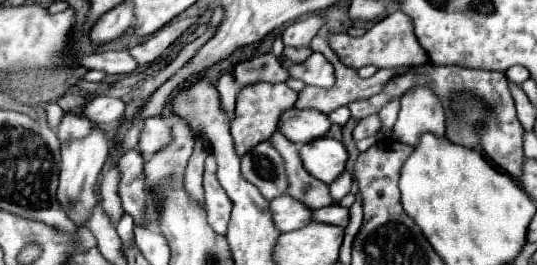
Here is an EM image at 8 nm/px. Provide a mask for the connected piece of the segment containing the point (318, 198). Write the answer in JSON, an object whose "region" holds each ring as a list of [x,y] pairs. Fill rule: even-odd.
{"region":[[[276,131],[272,135],[270,143],[284,157],[286,175],[288,175],[288,183],[290,183],[290,187],[288,187],[290,197],[294,197],[296,201],[302,201],[310,209],[320,209],[320,207],[326,207],[326,205],[334,203],[334,199],[328,193],[328,185],[314,179],[314,177],[310,177],[304,171],[302,161],[298,157],[298,147],[294,143],[290,143],[280,131]]]}

